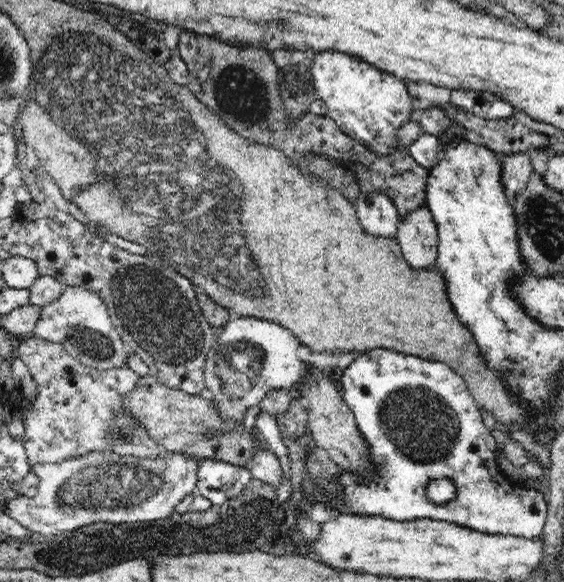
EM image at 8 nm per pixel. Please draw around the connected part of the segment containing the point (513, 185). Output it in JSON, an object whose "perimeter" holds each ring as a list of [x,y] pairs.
{"perimeter":[[[522,152],[504,154],[501,180],[510,204],[518,193],[522,193],[532,173],[532,163],[528,154]]]}

